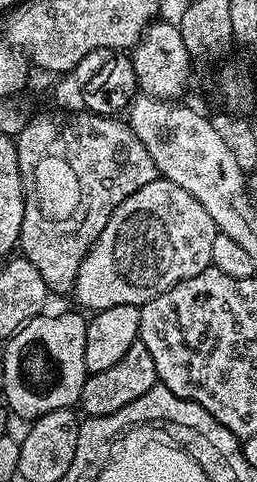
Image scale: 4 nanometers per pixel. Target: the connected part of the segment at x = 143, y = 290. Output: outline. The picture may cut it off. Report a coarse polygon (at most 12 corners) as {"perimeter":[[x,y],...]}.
{"perimeter":[[158,176],[115,208],[71,291],[146,306],[213,264],[215,220]]}

